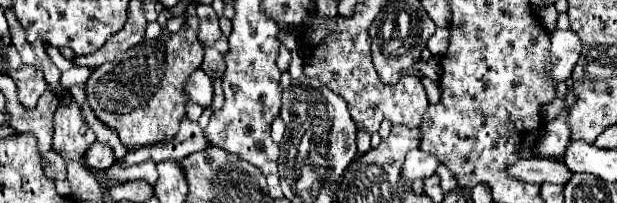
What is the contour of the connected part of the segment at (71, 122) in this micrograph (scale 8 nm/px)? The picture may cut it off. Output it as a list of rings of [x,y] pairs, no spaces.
[[[76,103],[68,107],[58,107],[54,117],[54,139],[52,151],[64,155],[66,161],[80,161],[88,151],[88,145],[96,141],[92,129],[84,123],[80,107]]]

